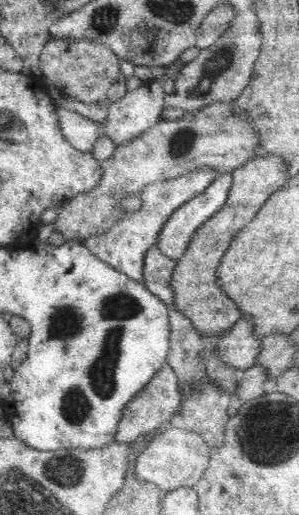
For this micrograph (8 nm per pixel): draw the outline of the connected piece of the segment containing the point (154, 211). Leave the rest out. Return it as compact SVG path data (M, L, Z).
M198 167L198 169L190 171L188 175L182 175L176 179L154 181L138 194L143 203L139 211L125 213L119 219L119 223L115 224L107 233L90 237L82 242L86 249L103 263L126 274L134 281L143 282L145 251L148 251L160 239L161 228L165 227L170 215L174 215L174 211L188 203L188 200L200 195L219 175L219 171L214 171L209 167L202 167L202 169Z

